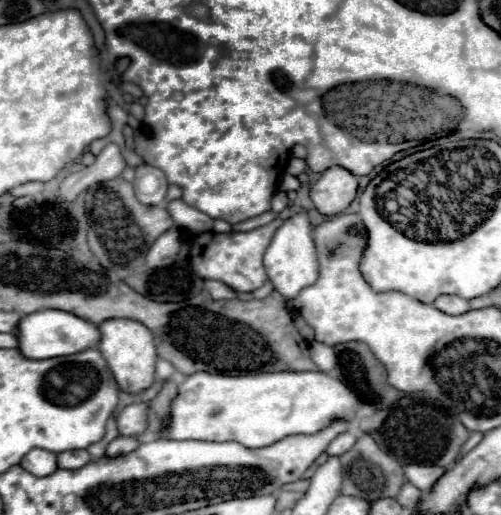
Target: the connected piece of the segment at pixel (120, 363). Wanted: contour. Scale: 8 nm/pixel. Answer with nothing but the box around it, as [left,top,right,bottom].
[99,319,157,395]

